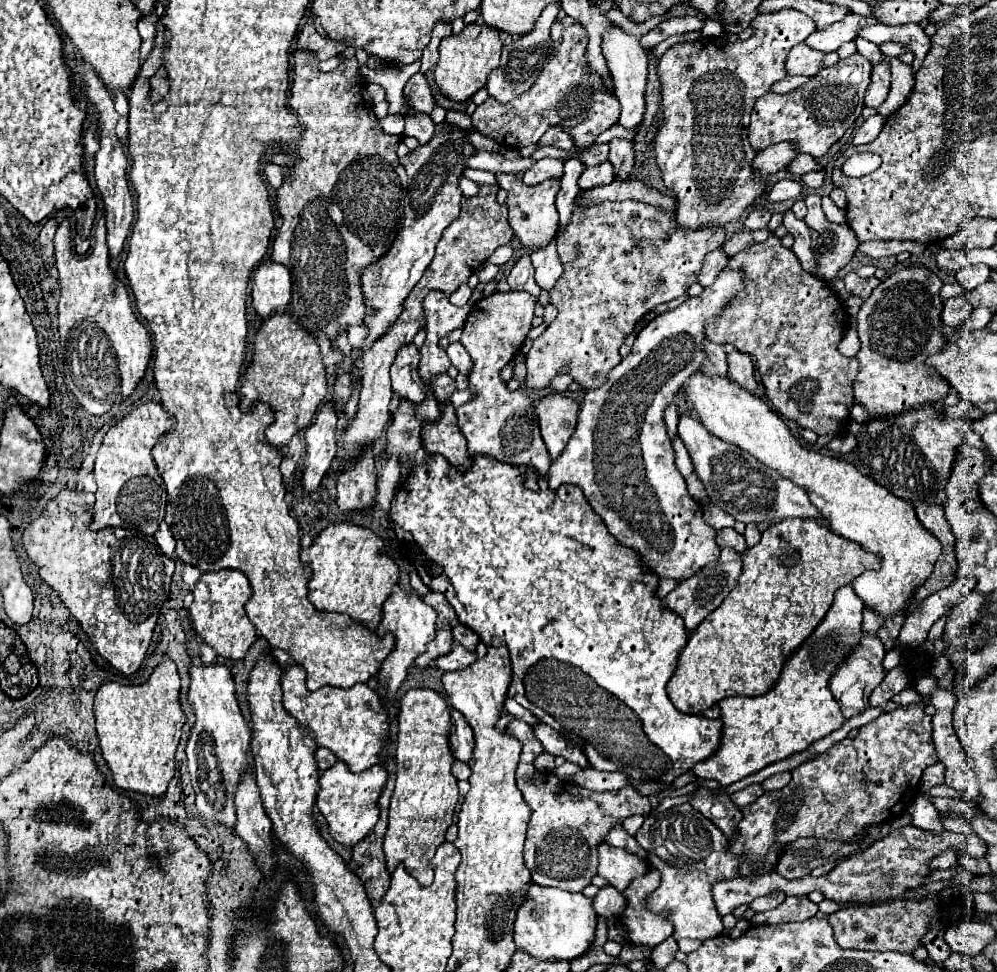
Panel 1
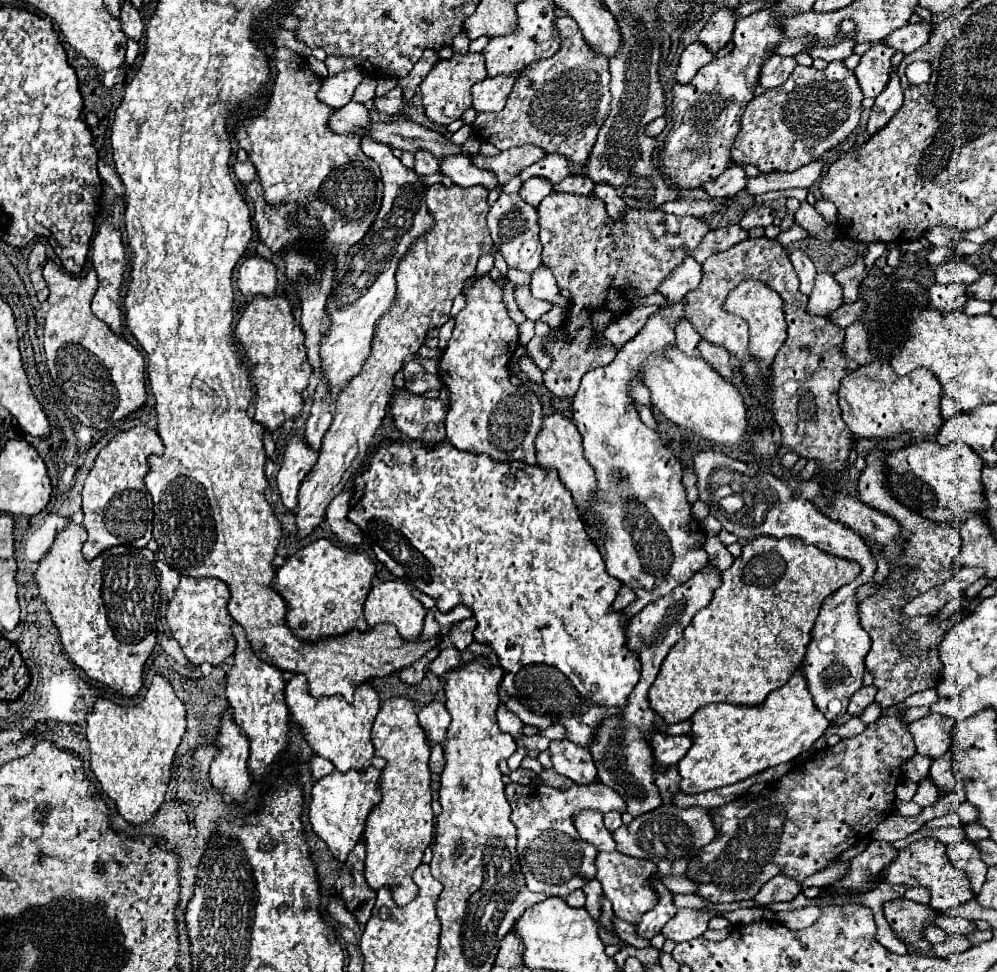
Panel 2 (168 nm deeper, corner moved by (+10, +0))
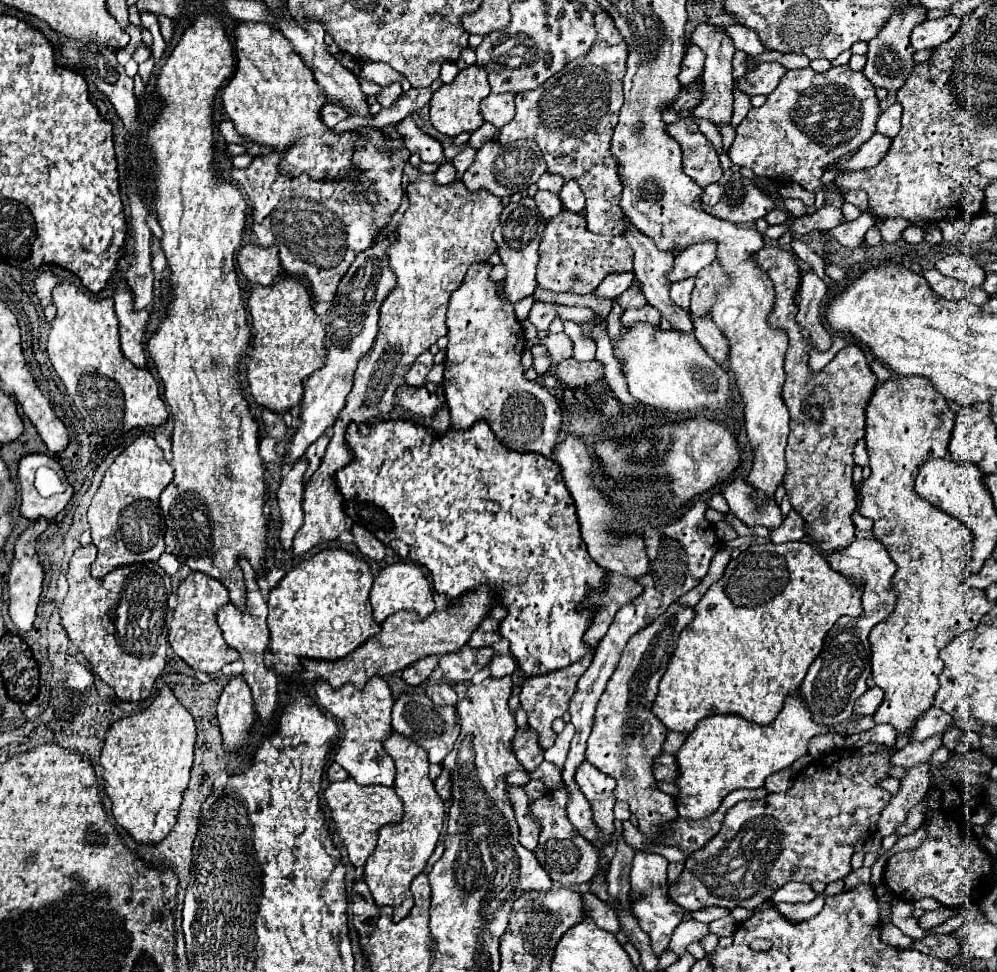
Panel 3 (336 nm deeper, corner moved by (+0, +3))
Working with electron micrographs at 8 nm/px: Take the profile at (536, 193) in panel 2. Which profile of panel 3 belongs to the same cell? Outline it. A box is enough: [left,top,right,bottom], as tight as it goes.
[535,191,563,221]

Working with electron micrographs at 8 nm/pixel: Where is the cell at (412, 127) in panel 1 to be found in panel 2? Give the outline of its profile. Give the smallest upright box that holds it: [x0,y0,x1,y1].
[415,150,439,176]

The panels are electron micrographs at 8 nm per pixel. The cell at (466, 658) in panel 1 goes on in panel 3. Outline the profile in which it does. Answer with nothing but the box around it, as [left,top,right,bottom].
[439,645,493,683]

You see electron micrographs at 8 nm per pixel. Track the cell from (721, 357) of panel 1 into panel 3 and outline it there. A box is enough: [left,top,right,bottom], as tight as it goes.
[623,227,693,333]

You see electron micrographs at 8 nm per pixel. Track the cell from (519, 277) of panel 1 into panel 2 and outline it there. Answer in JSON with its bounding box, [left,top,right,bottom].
[515,284,551,322]

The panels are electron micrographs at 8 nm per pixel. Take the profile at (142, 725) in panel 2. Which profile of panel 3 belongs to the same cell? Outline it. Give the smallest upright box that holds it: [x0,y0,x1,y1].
[101,687,195,845]

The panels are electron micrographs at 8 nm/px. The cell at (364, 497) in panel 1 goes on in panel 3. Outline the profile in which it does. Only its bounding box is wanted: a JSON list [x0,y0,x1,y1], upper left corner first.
[353,525,385,561]

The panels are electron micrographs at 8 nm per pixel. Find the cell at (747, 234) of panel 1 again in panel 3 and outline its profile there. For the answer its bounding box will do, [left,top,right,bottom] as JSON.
[667,241,715,281]

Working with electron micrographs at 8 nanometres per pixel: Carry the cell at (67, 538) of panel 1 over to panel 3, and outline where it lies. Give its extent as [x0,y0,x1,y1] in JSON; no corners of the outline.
[59,545,171,701]

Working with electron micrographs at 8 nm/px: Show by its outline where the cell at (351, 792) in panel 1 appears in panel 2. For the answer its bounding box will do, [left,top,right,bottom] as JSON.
[309,766,381,862]

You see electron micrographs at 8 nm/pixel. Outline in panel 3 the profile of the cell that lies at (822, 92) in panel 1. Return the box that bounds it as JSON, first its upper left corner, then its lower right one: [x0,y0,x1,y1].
[727,65,879,211]

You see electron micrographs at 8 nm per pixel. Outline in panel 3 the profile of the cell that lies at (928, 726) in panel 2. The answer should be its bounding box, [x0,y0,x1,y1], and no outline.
[913,707,953,741]

